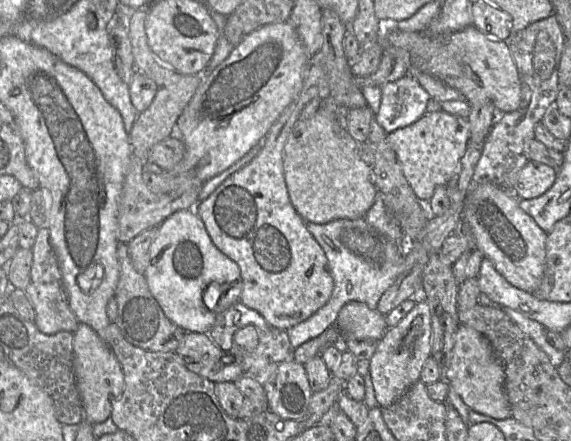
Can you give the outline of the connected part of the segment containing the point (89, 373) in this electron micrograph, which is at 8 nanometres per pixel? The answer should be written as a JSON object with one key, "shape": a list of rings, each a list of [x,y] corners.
{"shape":[[[80,323],[74,332],[73,369],[80,393],[85,419],[92,425],[111,416],[114,402],[124,391],[122,366],[110,347],[89,325]]]}

